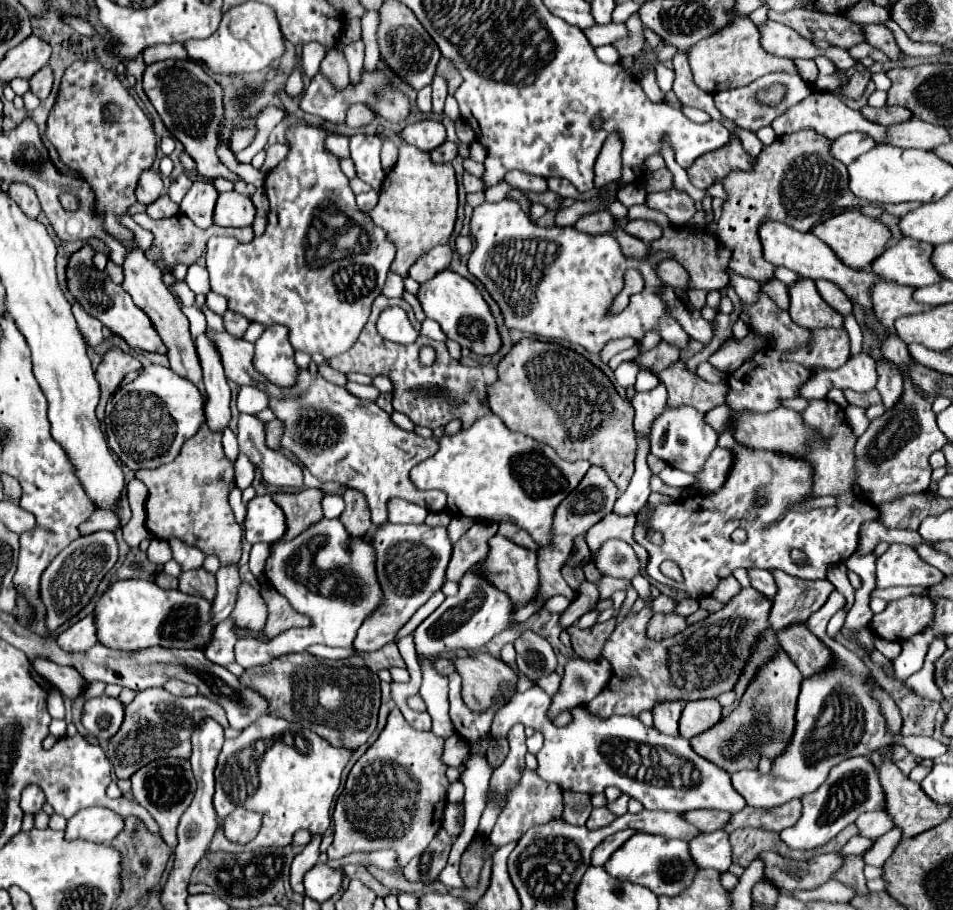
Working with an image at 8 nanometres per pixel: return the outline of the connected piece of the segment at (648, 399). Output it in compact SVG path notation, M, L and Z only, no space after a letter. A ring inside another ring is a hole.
M663 383L657 385L651 393L635 393L633 409L635 409L635 431L649 439L655 419L667 409L665 385Z

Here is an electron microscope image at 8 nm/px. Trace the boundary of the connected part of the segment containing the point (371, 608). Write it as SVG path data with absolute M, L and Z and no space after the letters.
M321 519L293 541L273 543L265 575L295 610L311 618L311 627L287 629L271 641L239 639L235 645L235 657L245 669L267 665L283 655L301 653L315 643L349 647L359 625L383 603L383 591L375 575L373 541L367 535L351 537L339 519Z

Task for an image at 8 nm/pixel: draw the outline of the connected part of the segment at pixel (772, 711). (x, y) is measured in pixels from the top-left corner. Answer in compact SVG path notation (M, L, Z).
M777 647L777 653L765 665L761 665L757 675L747 685L739 705L717 725L693 737L691 747L727 773L757 769L759 757L767 757L771 761L777 759L785 753L795 733L795 707L801 681L803 675L799 673L797 665L793 665L787 653Z

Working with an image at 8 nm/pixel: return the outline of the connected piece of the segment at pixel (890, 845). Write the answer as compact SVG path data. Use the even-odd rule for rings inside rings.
M895 825L891 831L883 833L883 835L875 841L875 845L873 845L873 849L871 849L869 853L865 853L865 861L867 861L867 865L883 867L885 861L889 859L891 851L895 849L895 845L897 845L899 841L901 841L901 827Z

